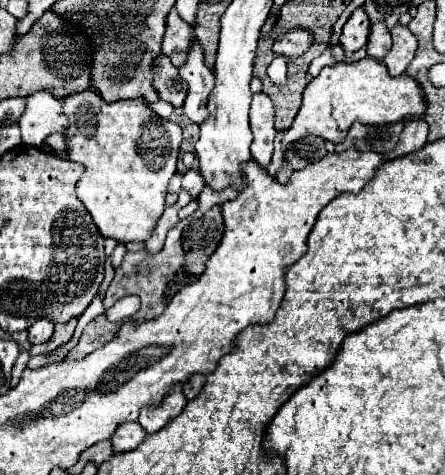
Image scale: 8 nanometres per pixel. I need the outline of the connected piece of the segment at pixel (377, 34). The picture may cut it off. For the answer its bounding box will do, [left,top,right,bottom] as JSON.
[366,22,392,60]

